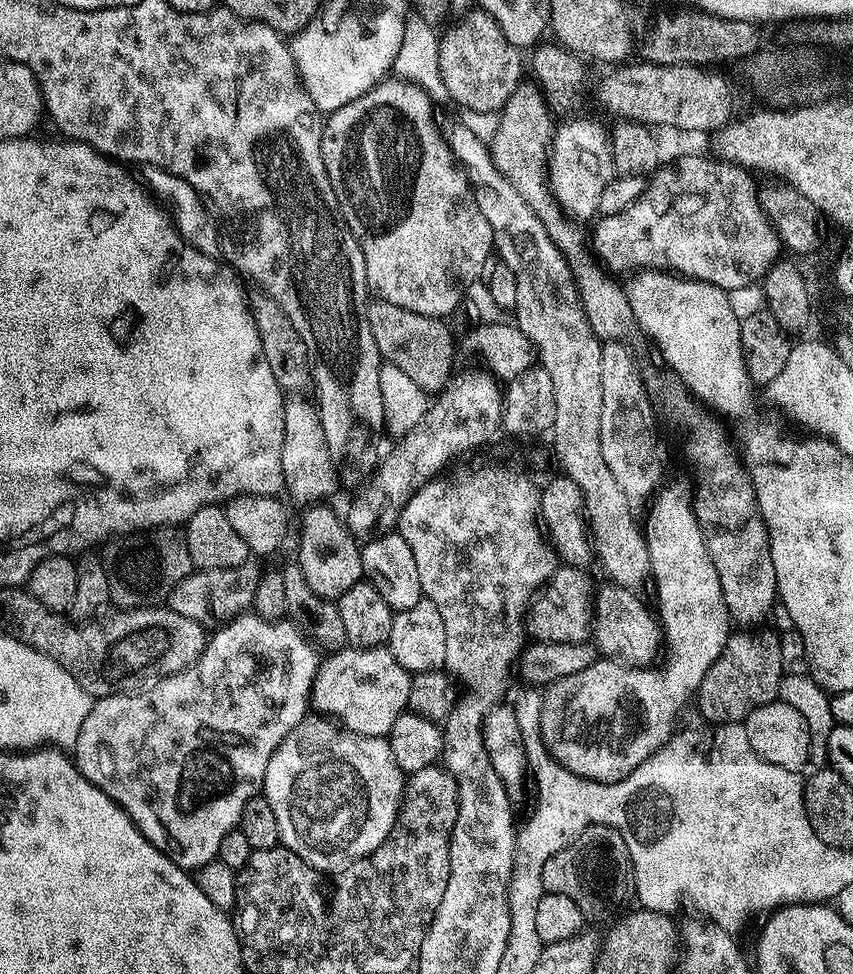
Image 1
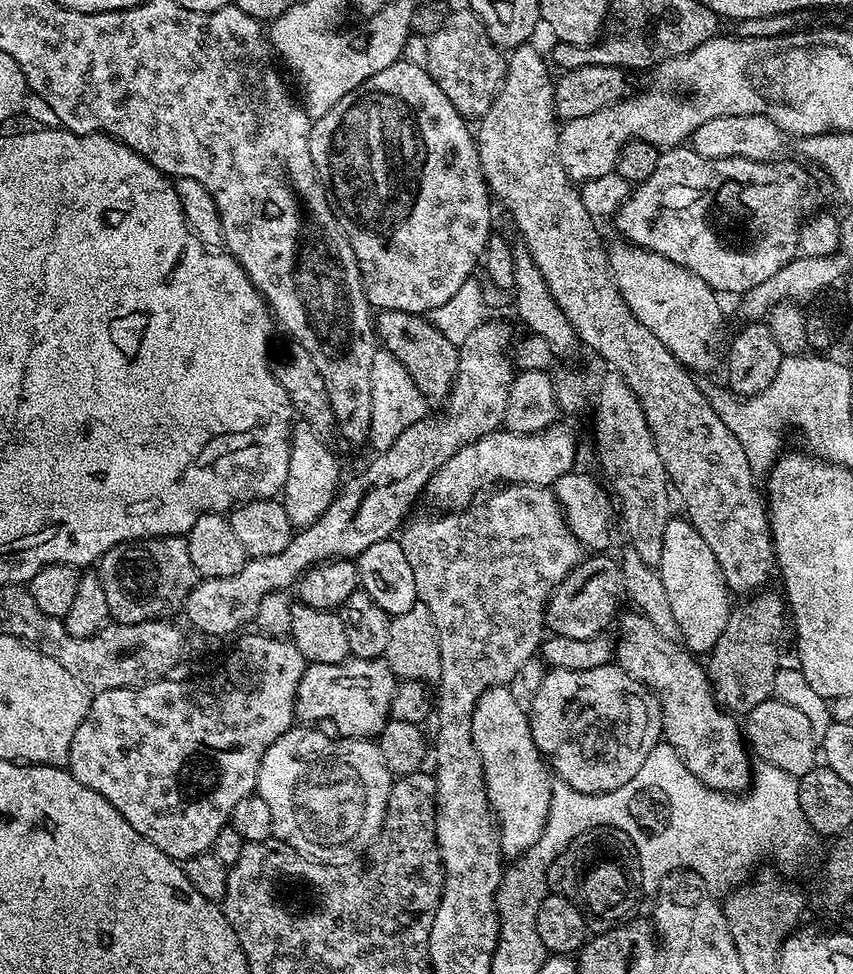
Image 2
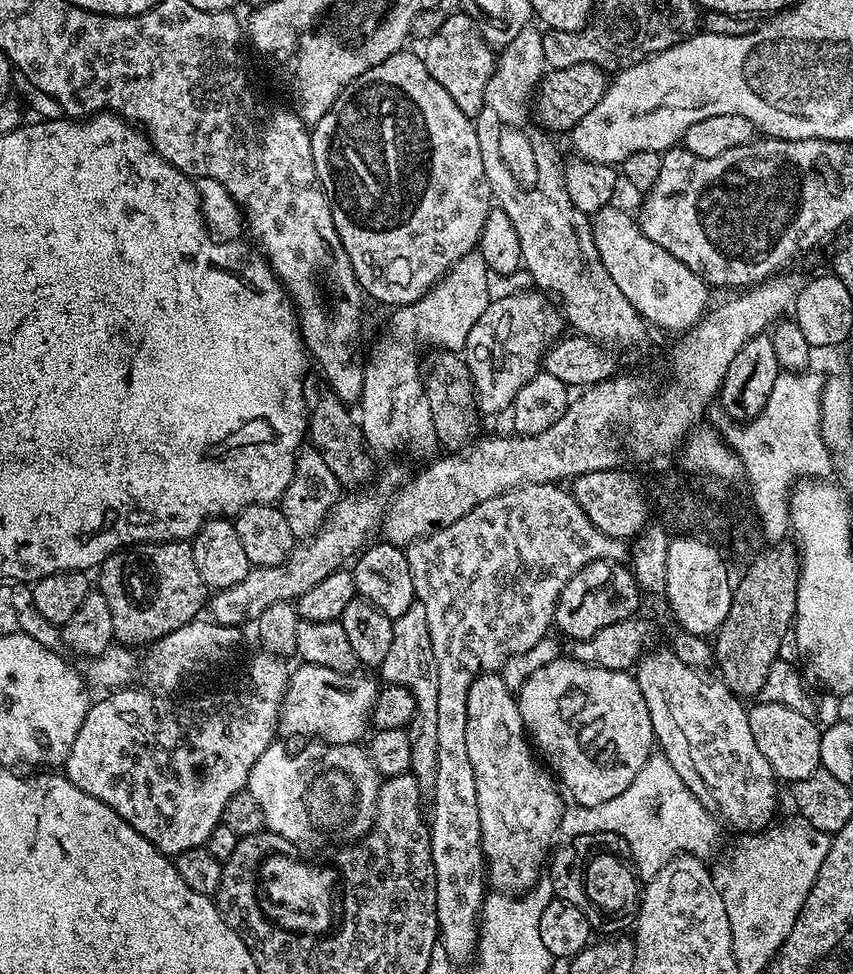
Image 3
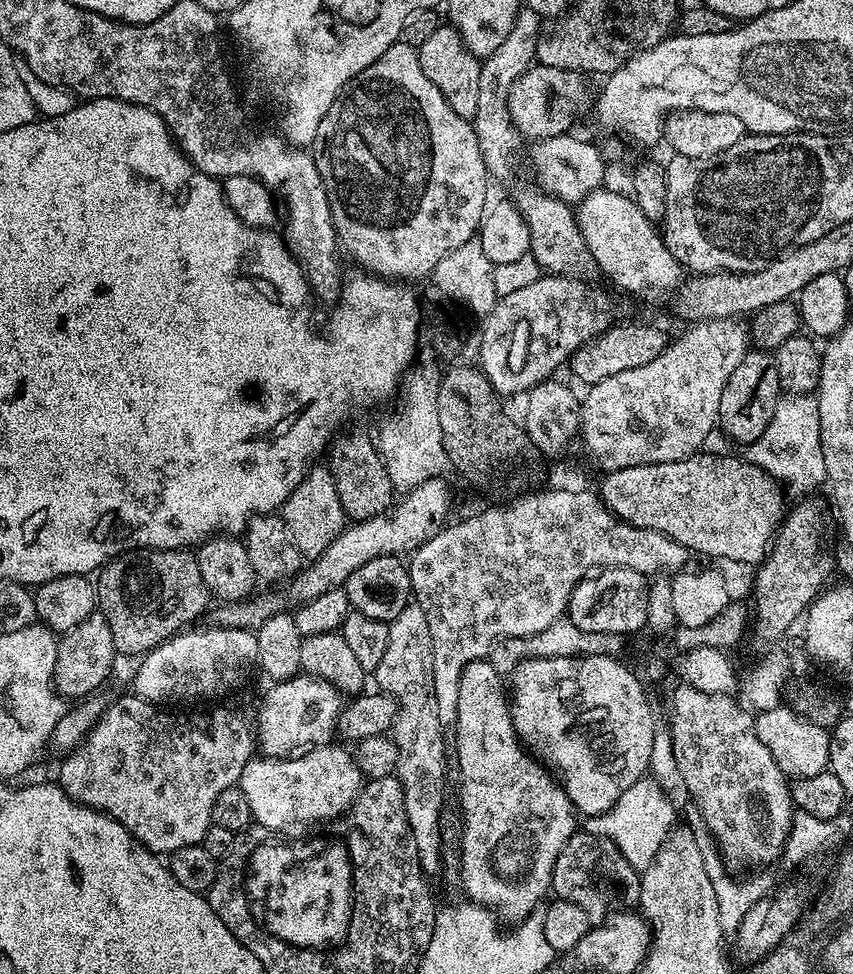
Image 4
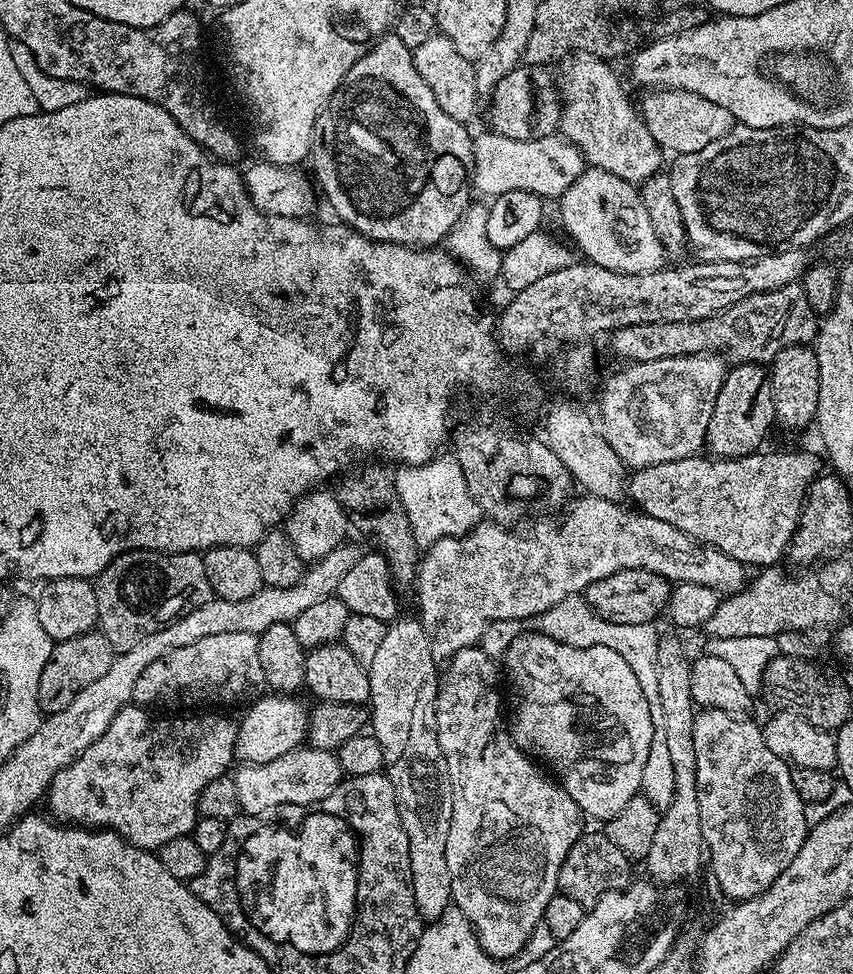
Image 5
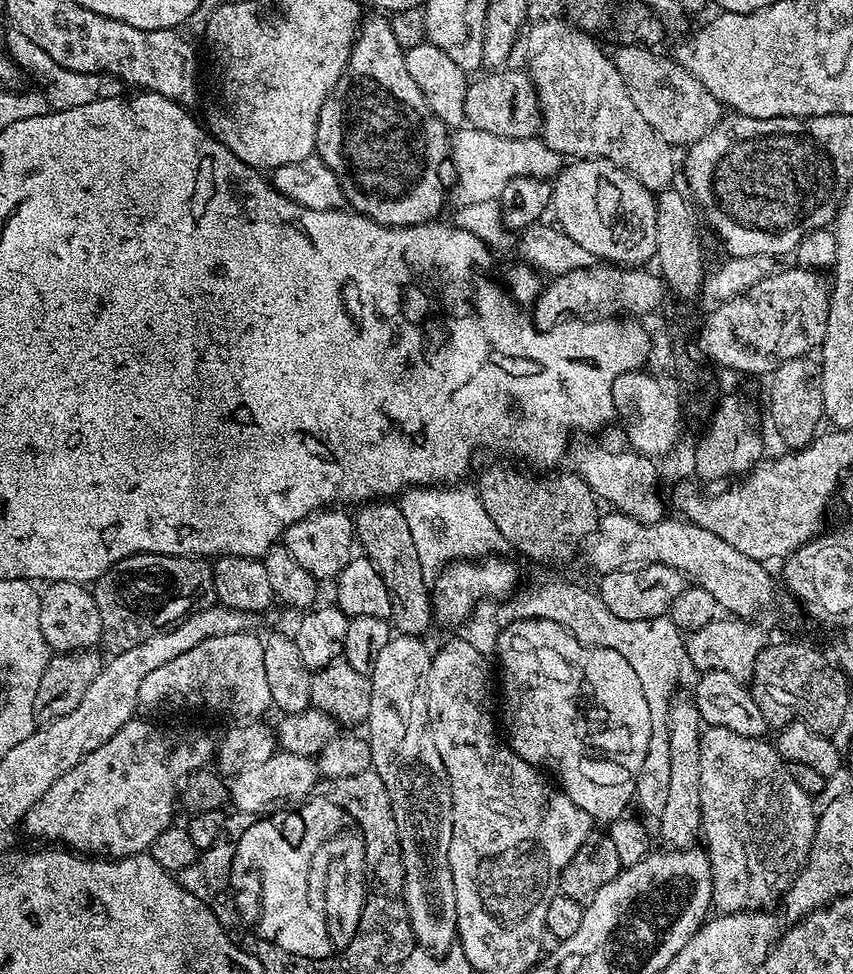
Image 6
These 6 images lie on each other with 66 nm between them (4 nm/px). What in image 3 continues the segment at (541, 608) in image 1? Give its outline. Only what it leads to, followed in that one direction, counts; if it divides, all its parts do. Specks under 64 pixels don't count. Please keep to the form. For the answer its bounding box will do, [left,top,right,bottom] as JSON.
[554,560,641,641]

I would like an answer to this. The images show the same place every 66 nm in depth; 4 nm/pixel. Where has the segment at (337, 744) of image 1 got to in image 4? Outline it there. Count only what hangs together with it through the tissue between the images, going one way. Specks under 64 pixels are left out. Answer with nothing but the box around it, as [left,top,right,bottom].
[238,746,362,838]

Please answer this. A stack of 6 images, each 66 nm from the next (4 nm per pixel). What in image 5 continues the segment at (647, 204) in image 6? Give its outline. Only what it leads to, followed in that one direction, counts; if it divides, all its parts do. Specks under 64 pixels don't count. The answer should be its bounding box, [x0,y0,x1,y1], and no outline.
[558,166,665,274]

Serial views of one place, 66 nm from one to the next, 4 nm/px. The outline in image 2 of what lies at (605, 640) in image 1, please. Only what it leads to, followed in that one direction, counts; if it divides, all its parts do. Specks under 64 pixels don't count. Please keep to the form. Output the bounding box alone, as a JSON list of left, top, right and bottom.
[614,610,754,794]

